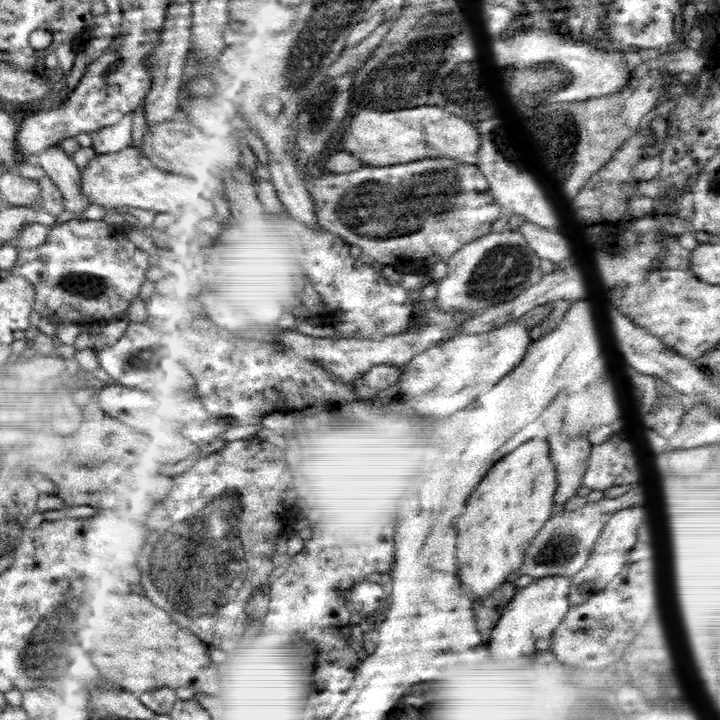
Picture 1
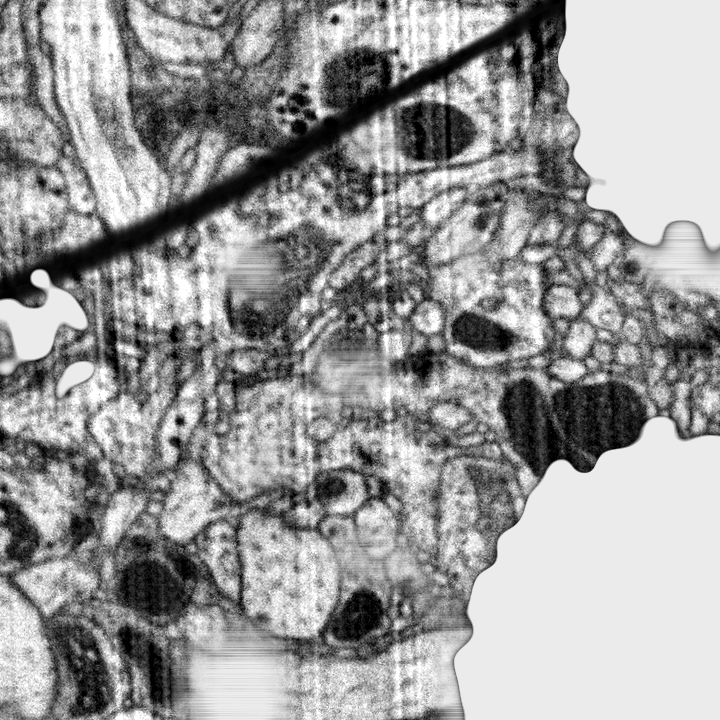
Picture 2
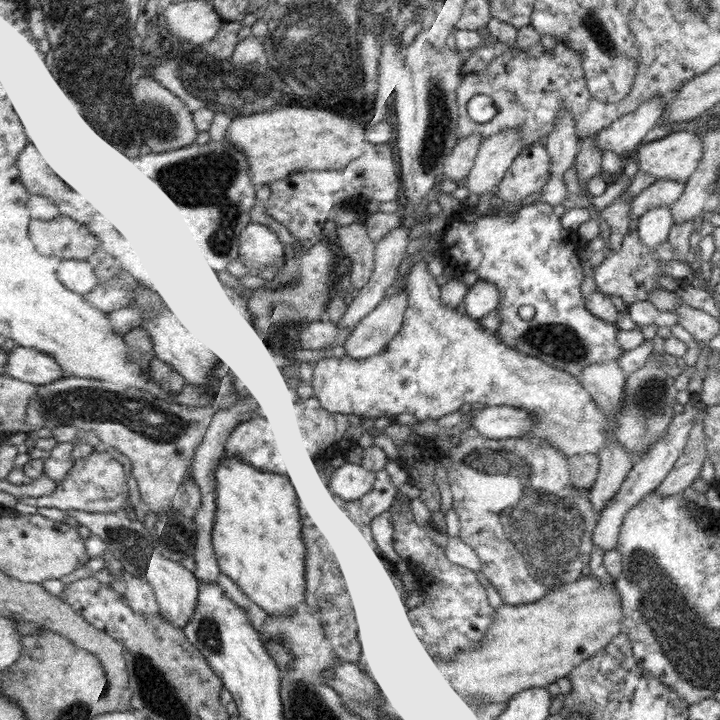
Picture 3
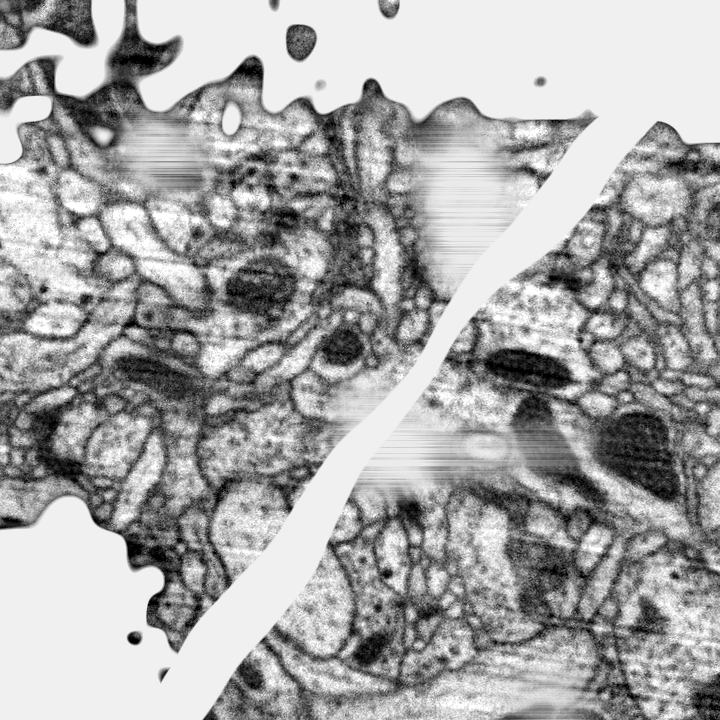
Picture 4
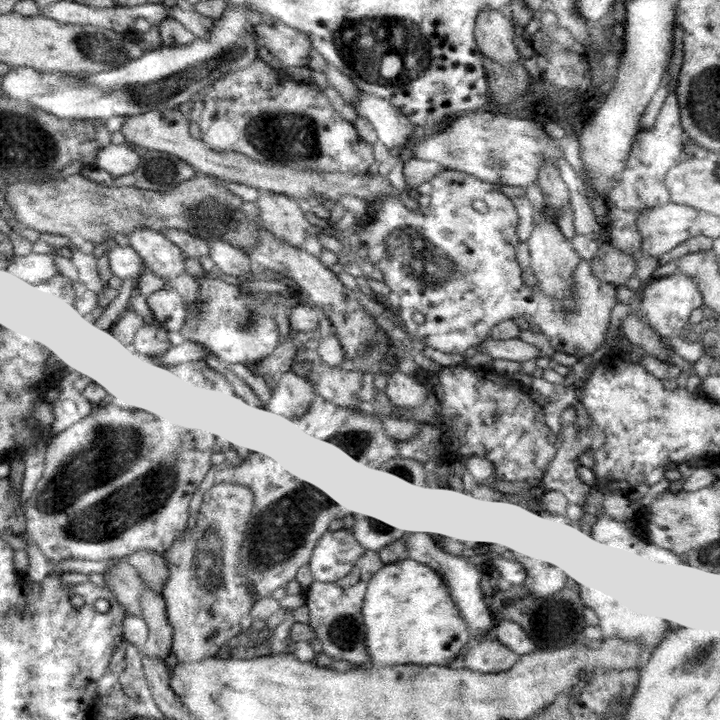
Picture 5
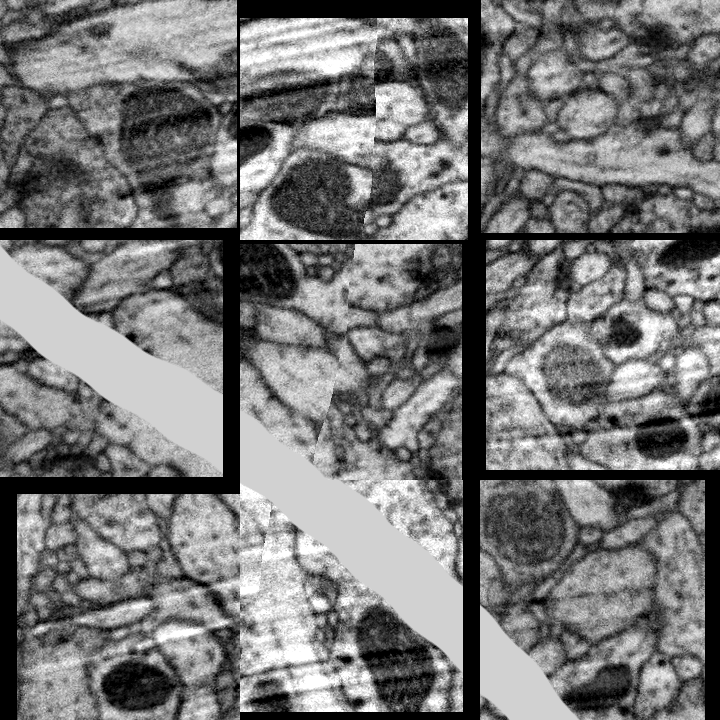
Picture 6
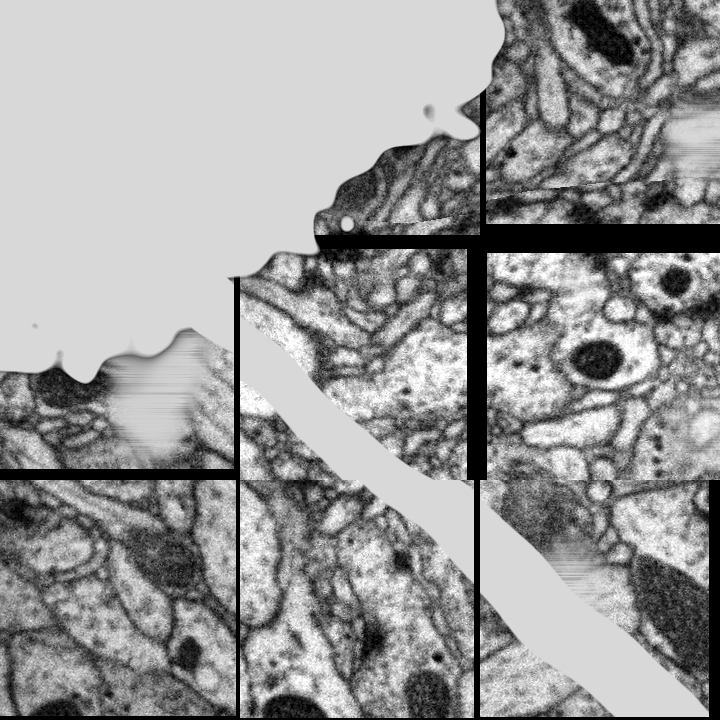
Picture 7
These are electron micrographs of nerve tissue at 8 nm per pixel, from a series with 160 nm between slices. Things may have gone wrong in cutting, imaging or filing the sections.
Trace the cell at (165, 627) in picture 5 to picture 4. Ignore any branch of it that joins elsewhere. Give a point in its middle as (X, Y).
(596, 541)

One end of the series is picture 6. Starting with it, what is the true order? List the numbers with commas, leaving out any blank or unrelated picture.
6, 1, 7, 3, 4, 2, 5

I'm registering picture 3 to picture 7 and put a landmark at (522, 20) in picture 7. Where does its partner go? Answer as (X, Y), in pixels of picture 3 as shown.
(539, 26)

